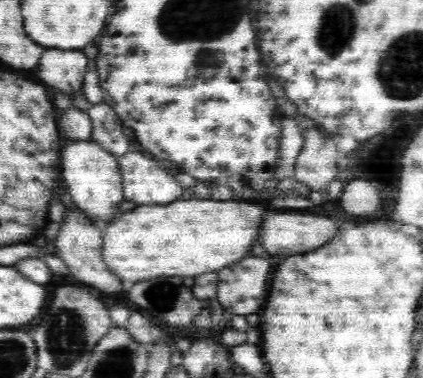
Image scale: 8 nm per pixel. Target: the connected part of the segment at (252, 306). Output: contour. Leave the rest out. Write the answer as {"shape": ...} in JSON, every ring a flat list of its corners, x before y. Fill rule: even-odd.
{"shape":[[243,257,227,265,219,271,218,302,232,314,249,315,259,311,267,297,269,273,271,265,263,257]]}

